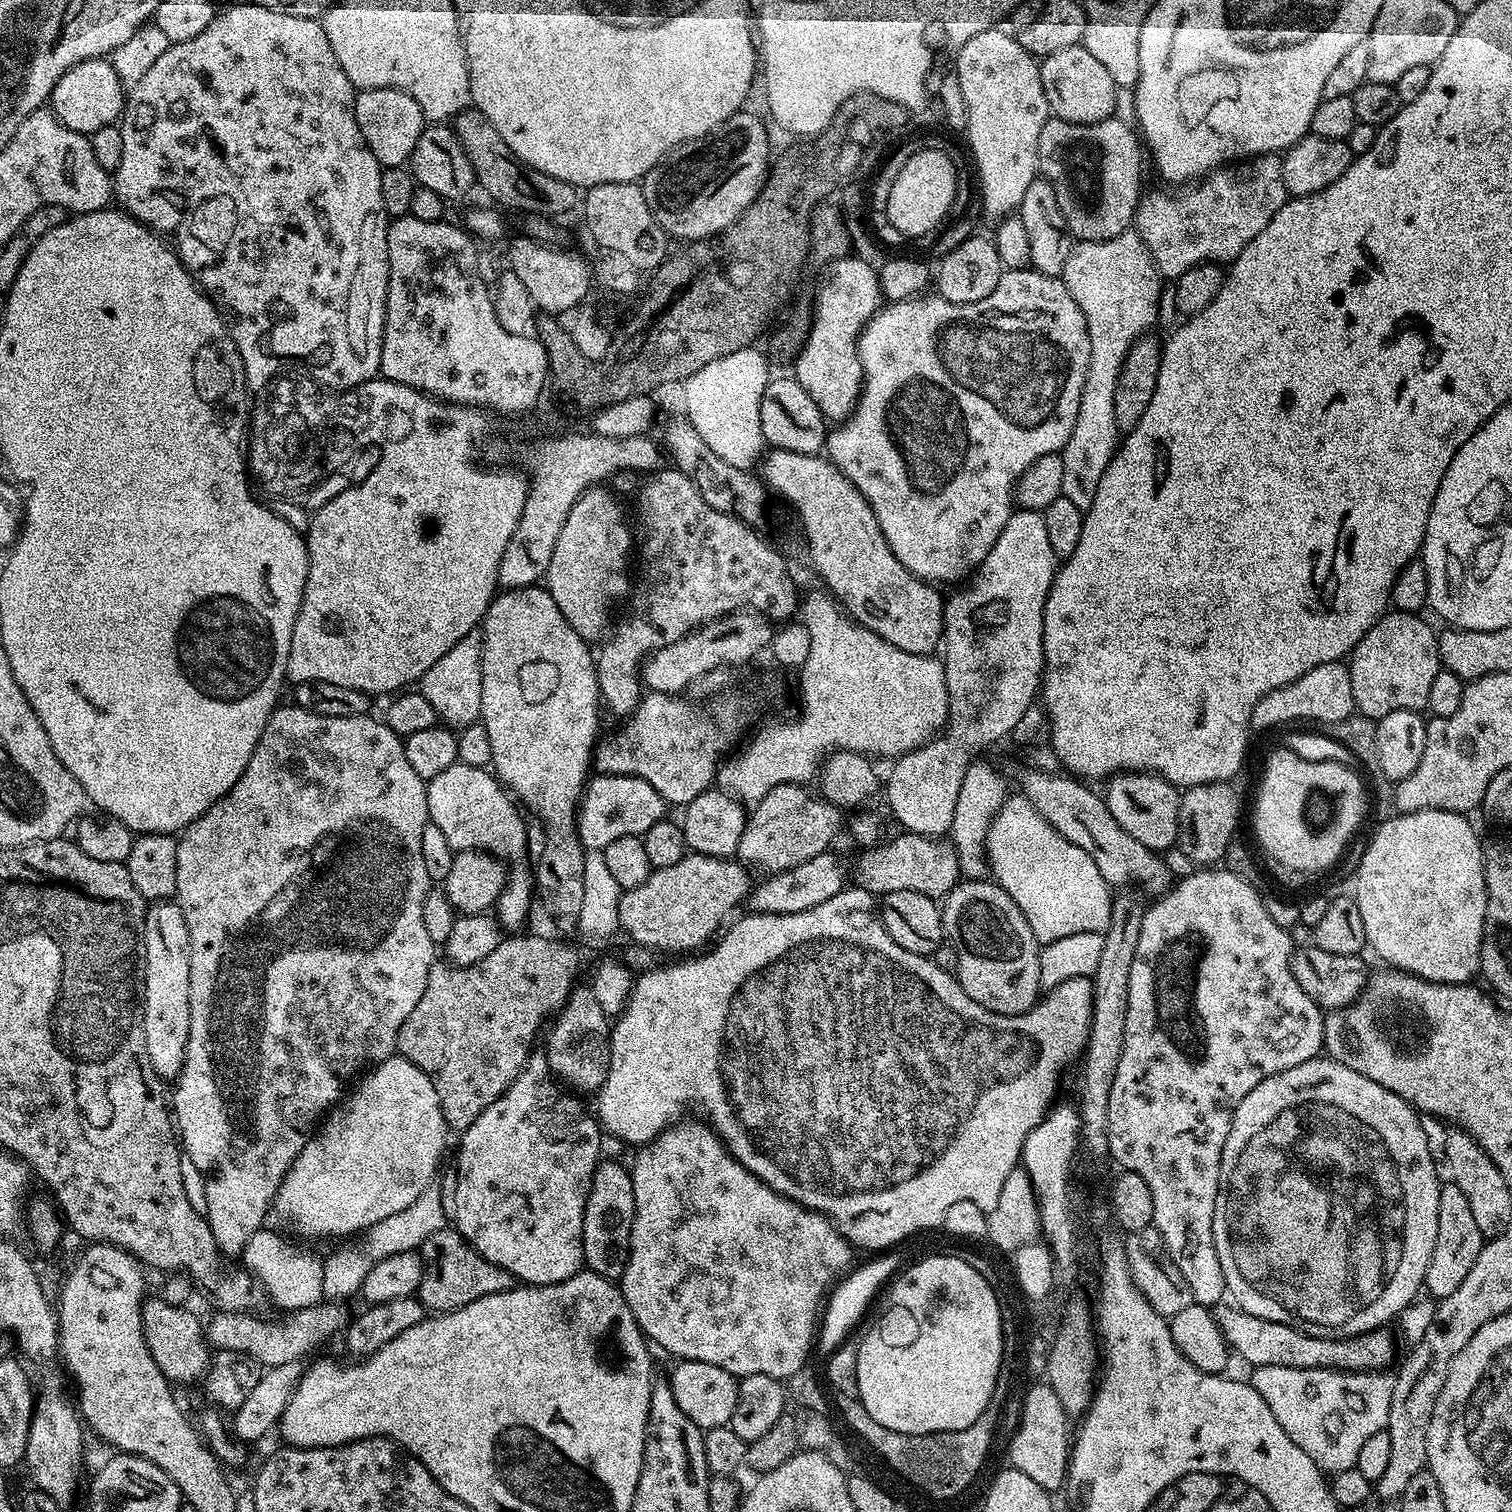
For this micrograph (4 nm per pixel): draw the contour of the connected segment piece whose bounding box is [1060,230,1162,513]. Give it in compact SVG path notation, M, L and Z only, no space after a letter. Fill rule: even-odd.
M1129 230L1118 234L1118 238L1082 240L1073 243L1070 254L1066 258L1062 279L1066 290L1070 290L1074 302L1078 302L1078 310L1082 310L1086 318L1086 330L1090 334L1090 366L1086 370L1086 382L1082 386L1082 394L1078 402L1078 418L1074 422L1074 430L1066 446L1060 452L1063 496L1074 502L1078 510L1085 513L1094 502L1094 490L1098 490L1098 482L1102 482L1102 474L1106 466L1110 466L1122 436L1114 418L1114 388L1118 383L1119 372L1132 344L1144 336L1150 329L1148 327L1160 316L1162 277L1140 235L1134 230Z

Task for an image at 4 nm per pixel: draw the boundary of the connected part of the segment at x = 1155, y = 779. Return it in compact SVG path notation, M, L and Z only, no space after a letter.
M1125 772L1107 781L1108 792L1103 793L1114 822L1130 834L1130 838L1142 842L1151 852L1164 854L1168 847L1177 843L1180 834L1181 789L1151 772Z

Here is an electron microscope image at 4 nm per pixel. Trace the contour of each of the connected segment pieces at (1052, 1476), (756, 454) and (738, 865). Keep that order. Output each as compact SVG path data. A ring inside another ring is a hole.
M1036 1382L1030 1387L1028 1408L1024 1408L1020 1436L1012 1444L1012 1461L1020 1464L1020 1472L1038 1482L1049 1494L1056 1494L1065 1487L1068 1478L1068 1458L1070 1455L1070 1417L1066 1414L1058 1394L1047 1382Z
M755 347L743 348L726 358L718 358L698 374L683 381L684 408L686 418L698 430L702 442L730 466L752 470L761 463L766 452L766 441L762 434L762 394L770 379L768 364Z
M697 852L686 854L678 862L674 862L674 866L653 868L646 882L642 882L642 886L627 889L620 897L618 918L623 935L628 935L633 945L651 948L657 953L684 952L680 954L688 954L691 953L688 952L691 948L703 949L721 931L720 923L743 900L745 903L746 897L751 893L754 879L752 880L751 874L747 871L751 872L739 859L703 856Z

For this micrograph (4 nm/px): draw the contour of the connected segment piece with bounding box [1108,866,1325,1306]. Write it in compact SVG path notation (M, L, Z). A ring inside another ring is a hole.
M1208 866L1203 870L1192 870L1189 876L1184 876L1175 881L1167 892L1163 893L1153 904L1147 905L1144 917L1142 918L1142 934L1138 934L1138 950L1134 950L1134 962L1130 965L1130 1002L1126 1010L1126 1042L1122 1042L1122 1058L1118 1062L1118 1075L1114 1078L1114 1090L1110 1090L1110 1118L1108 1119L1108 1156L1116 1159L1119 1166L1125 1172L1133 1172L1138 1174L1138 1178L1146 1181L1146 1186L1150 1186L1150 1194L1154 1194L1154 1218L1153 1225L1158 1230L1158 1234L1162 1234L1162 1242L1166 1254L1170 1258L1170 1262L1174 1262L1174 1266L1178 1266L1182 1278L1186 1278L1186 1286L1190 1286L1190 1294L1193 1301L1197 1304L1205 1306L1215 1306L1225 1299L1228 1287L1226 1286L1226 1278L1222 1274L1222 1262L1218 1262L1218 1250L1214 1246L1214 1202L1218 1198L1218 1186L1220 1185L1220 1163L1222 1162L1222 1150L1226 1146L1226 1134L1230 1134L1230 1126L1232 1119L1236 1113L1236 1108L1242 1102L1242 1098L1246 1098L1246 1094L1250 1094L1250 1090L1254 1090L1254 1086L1258 1086L1258 1082L1262 1082L1266 1078L1270 1078L1274 1074L1282 1074L1282 1070L1290 1070L1290 1066L1302 1066L1302 1062L1307 1060L1315 1060L1321 1055L1324 1046L1324 1017L1319 1004L1314 1002L1314 998L1310 998L1310 994L1306 994L1306 990L1302 990L1302 986L1298 986L1298 982L1292 973L1292 954L1294 951L1294 943L1290 937L1289 929L1278 926L1278 922L1274 922L1274 918L1270 918L1270 914L1266 914L1266 906L1264 905L1265 897L1259 896L1257 885L1246 882L1242 878L1238 878L1238 874L1225 870L1220 866Z

